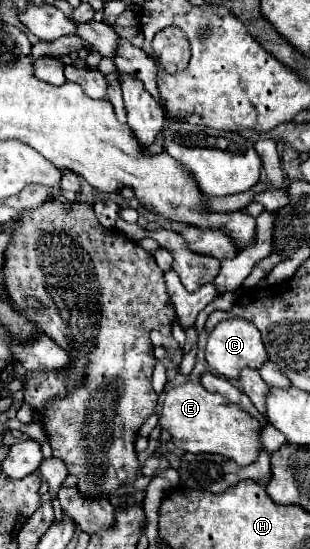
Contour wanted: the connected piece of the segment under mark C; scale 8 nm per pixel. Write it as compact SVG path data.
M226 319L216 325L216 329L208 335L208 345L206 345L206 361L212 367L214 373L228 377L228 379L238 379L240 371L244 367L258 369L262 363L266 363L268 355L264 349L264 343L260 339L260 331L244 319Z

